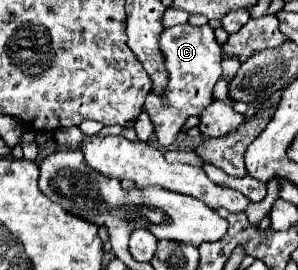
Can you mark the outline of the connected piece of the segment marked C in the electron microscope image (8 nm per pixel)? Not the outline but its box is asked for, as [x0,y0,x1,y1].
[143,23,221,147]

